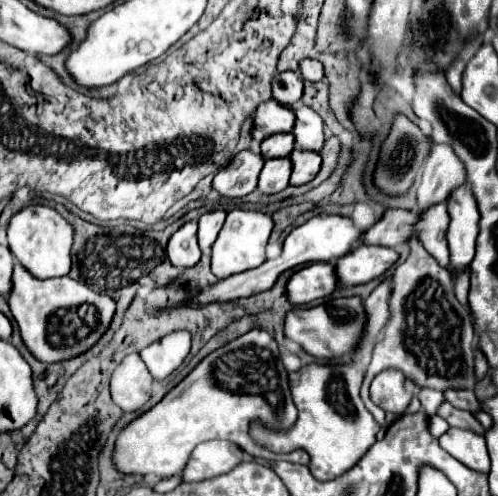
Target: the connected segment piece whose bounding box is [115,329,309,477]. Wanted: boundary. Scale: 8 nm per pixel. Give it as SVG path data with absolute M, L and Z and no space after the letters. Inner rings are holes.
M251 329L225 347L207 355L175 389L171 389L151 411L129 423L115 443L115 465L123 473L179 475L187 465L191 451L211 439L225 439L239 445L253 457L267 461L289 461L309 465L309 453L303 449L277 455L259 447L247 433L249 421L261 419L271 427L291 427L297 409L289 393L287 369L281 363L277 341L263 329Z

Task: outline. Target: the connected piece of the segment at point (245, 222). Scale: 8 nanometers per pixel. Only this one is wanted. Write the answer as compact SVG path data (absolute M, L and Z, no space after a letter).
M235 209L227 213L227 219L211 247L211 273L217 279L227 279L229 275L259 267L265 261L265 245L271 235L273 221L271 215L259 211L243 211Z

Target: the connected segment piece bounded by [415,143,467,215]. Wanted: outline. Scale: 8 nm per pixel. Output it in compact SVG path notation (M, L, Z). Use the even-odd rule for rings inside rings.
M433 143L431 155L425 163L421 181L417 185L417 207L415 213L421 215L427 207L435 203L445 203L455 187L467 181L467 171L451 147Z

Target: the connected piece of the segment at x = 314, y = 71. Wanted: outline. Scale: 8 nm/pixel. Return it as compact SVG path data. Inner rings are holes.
M303 59L299 63L299 71L301 71L303 79L307 79L307 81L321 81L323 79L323 65L315 59Z

